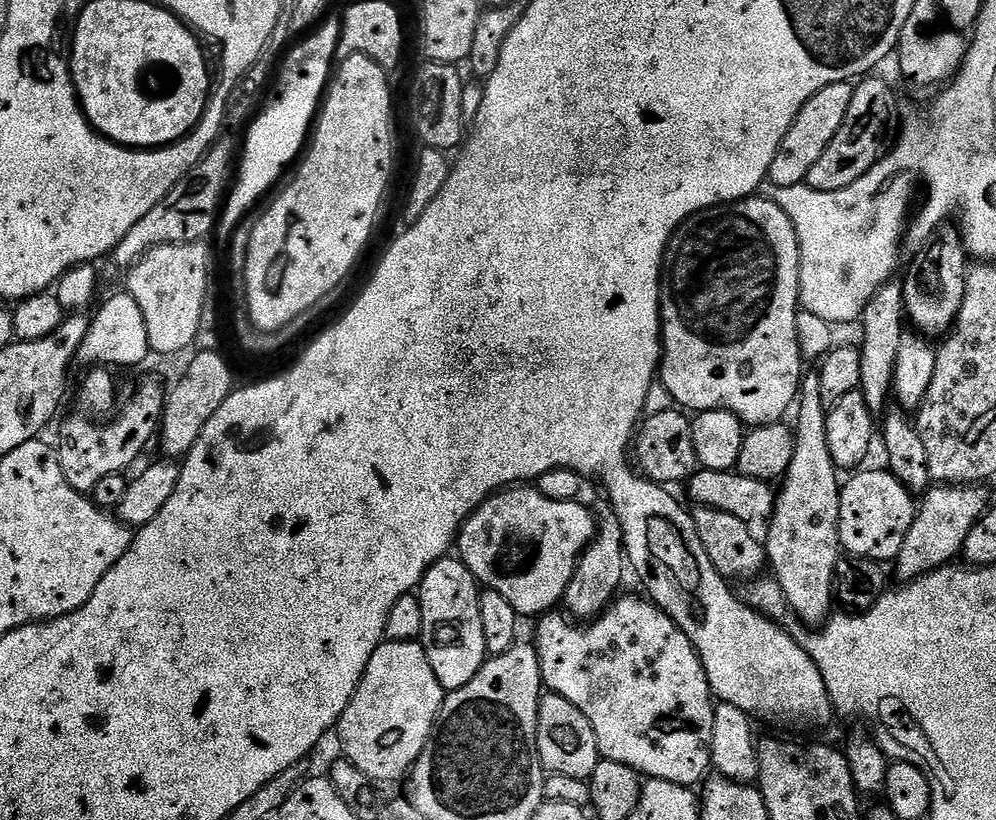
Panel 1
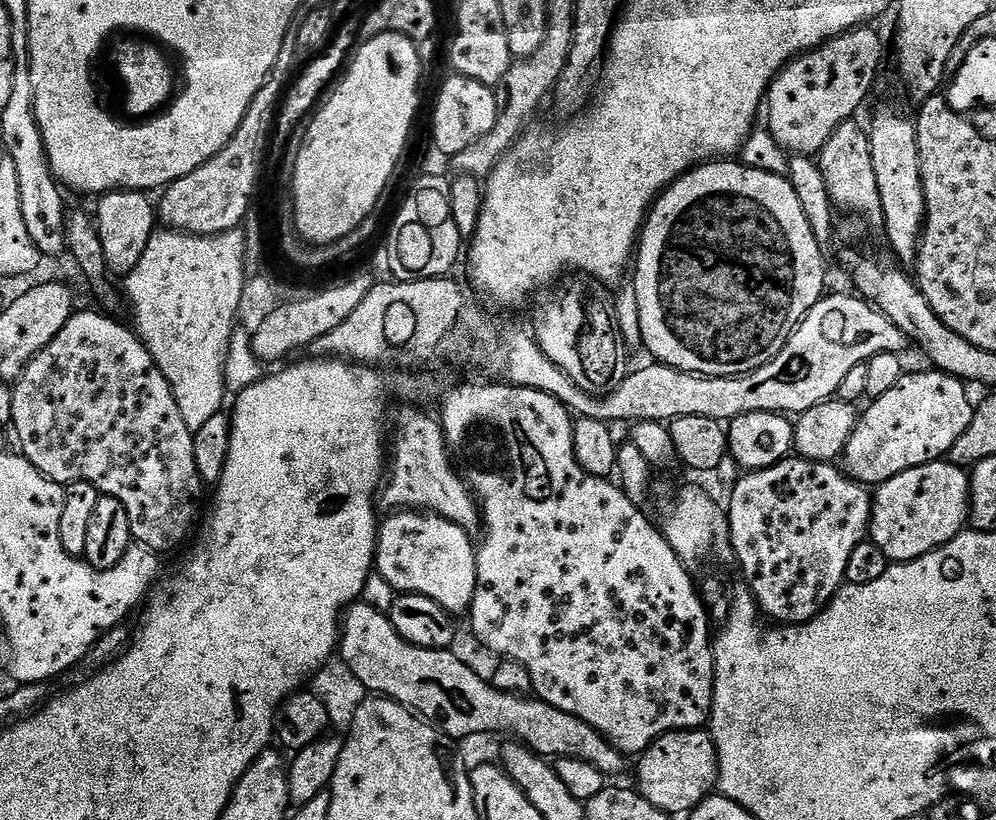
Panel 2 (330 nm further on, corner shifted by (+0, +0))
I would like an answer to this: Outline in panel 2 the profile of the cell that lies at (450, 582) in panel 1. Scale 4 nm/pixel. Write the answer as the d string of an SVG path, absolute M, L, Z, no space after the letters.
M396 510L391 513L388 521L379 525L376 533L375 571L395 591L400 594L413 592L419 596L438 602L447 612L467 613L472 607L474 590L476 589L476 550L473 537L462 526L437 516L427 510Z

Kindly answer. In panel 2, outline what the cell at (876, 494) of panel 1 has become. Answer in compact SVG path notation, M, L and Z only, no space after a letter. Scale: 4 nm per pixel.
M943 459L931 460L929 464L914 466L875 489L872 498L872 518L870 538L886 554L890 562L901 564L907 560L922 558L936 548L950 542L959 532L965 531L970 520L970 476L961 465L945 462Z

